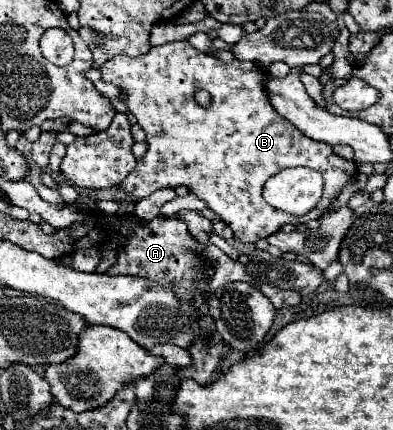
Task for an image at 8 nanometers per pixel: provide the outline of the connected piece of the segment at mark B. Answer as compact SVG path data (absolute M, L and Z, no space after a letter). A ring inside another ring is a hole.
M183 40L155 46L139 58L115 56L107 60L101 66L101 78L129 92L129 98L125 100L127 110L129 114L135 116L137 124L145 130L147 144L149 144L145 156L137 160L137 166L121 182L121 192L117 194L115 200L125 200L127 194L131 194L131 200L137 202L161 188L187 186L191 194L201 198L207 204L207 208L211 208L219 216L219 220L223 220L233 230L235 240L243 244L267 238L273 232L277 232L283 224L307 224L309 220L321 218L327 206L357 176L357 164L353 160L345 160L333 154L333 148L329 144L307 138L303 132L293 128L291 122L287 122L287 118L283 118L271 106L271 100L267 98L267 88L265 88L265 76L267 72L255 62L249 62L249 70L247 70L245 62L239 62L239 60L221 62L219 58L203 54L203 52L191 52L189 58L183 62ZM183 84L189 86L189 90L191 88L207 90L211 94L211 106L201 108L197 102L183 102ZM293 166L307 166L323 174L325 208L315 208L307 216L291 216L287 212L275 210L271 204L265 202L263 184L267 182L267 178Z

